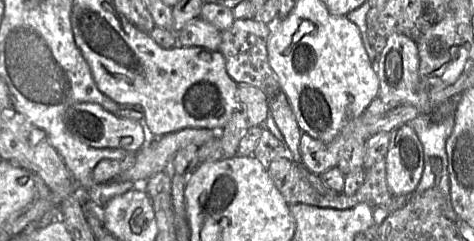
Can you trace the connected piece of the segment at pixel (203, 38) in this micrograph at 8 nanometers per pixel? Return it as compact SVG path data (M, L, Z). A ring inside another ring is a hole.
M199 17L190 20L184 28L177 33L177 46L198 46L211 51L218 51L222 40L221 35L222 32L215 26Z

